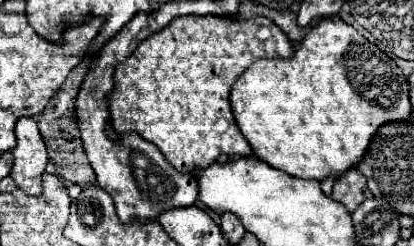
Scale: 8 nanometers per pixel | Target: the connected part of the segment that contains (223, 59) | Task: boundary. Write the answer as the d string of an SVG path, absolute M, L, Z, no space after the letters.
M179 16L179 18L173 18L163 30L155 32L153 36L145 38L137 50L127 58L123 60L121 64L117 64L117 70L113 72L113 92L109 94L109 112L111 112L111 126L115 128L117 134L123 134L123 132L137 132L143 140L155 144L163 156L167 158L167 162L177 168L177 172L185 172L185 174L193 174L195 170L205 170L213 164L213 160L217 160L221 154L239 154L239 156L251 156L253 150L249 146L249 142L243 138L243 134L239 132L237 124L235 124L235 118L231 114L231 106L229 106L229 90L233 86L233 82L239 78L239 74L249 68L255 60L259 58L287 58L293 54L293 46L287 38L287 34L275 26L269 18L265 16L255 16L255 18L249 18L249 20L243 20L243 18L227 18L227 16Z

